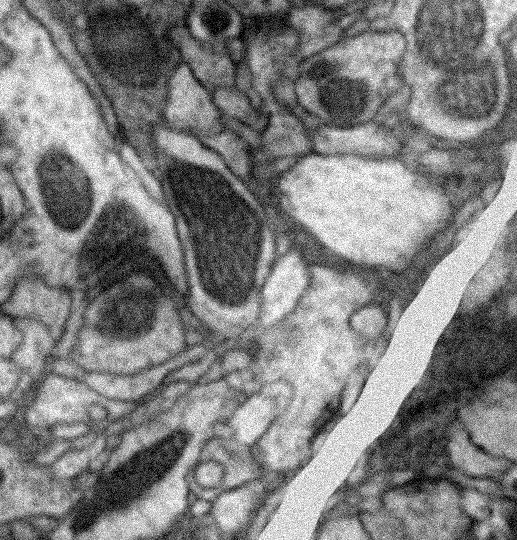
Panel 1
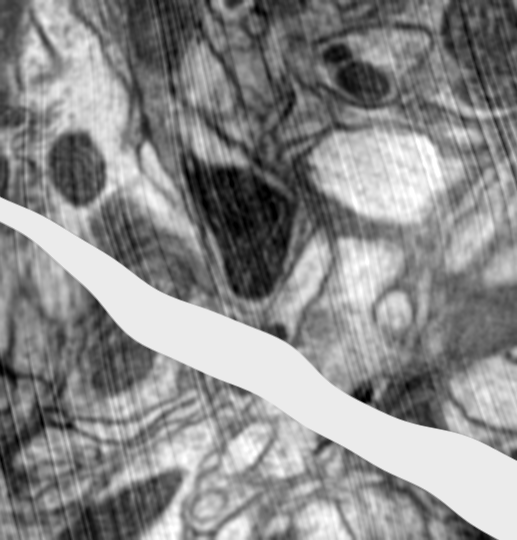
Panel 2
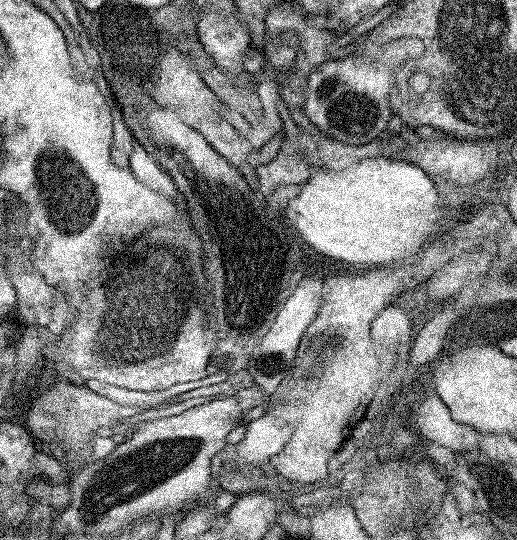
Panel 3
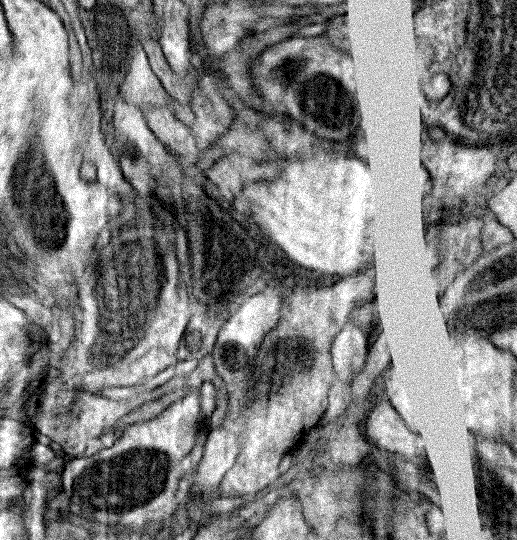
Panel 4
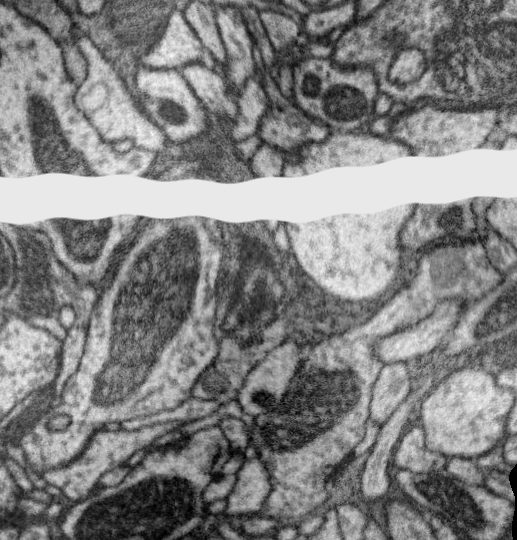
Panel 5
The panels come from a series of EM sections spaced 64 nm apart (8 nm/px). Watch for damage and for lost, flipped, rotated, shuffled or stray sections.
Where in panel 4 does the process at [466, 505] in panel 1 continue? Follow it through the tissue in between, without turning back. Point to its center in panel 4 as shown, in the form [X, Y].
[437, 522]

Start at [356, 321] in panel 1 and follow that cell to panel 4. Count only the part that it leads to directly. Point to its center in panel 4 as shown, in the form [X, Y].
[349, 350]

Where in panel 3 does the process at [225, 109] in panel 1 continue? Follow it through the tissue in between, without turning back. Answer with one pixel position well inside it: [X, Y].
[240, 95]

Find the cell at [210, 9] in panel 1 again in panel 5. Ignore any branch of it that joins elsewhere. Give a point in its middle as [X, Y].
[234, 31]

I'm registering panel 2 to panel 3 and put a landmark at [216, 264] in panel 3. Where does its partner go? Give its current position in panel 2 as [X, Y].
[218, 242]

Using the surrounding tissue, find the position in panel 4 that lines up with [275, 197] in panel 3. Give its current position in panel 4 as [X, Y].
[243, 192]

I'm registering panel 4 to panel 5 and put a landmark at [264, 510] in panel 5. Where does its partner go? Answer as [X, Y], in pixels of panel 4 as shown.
[221, 490]

